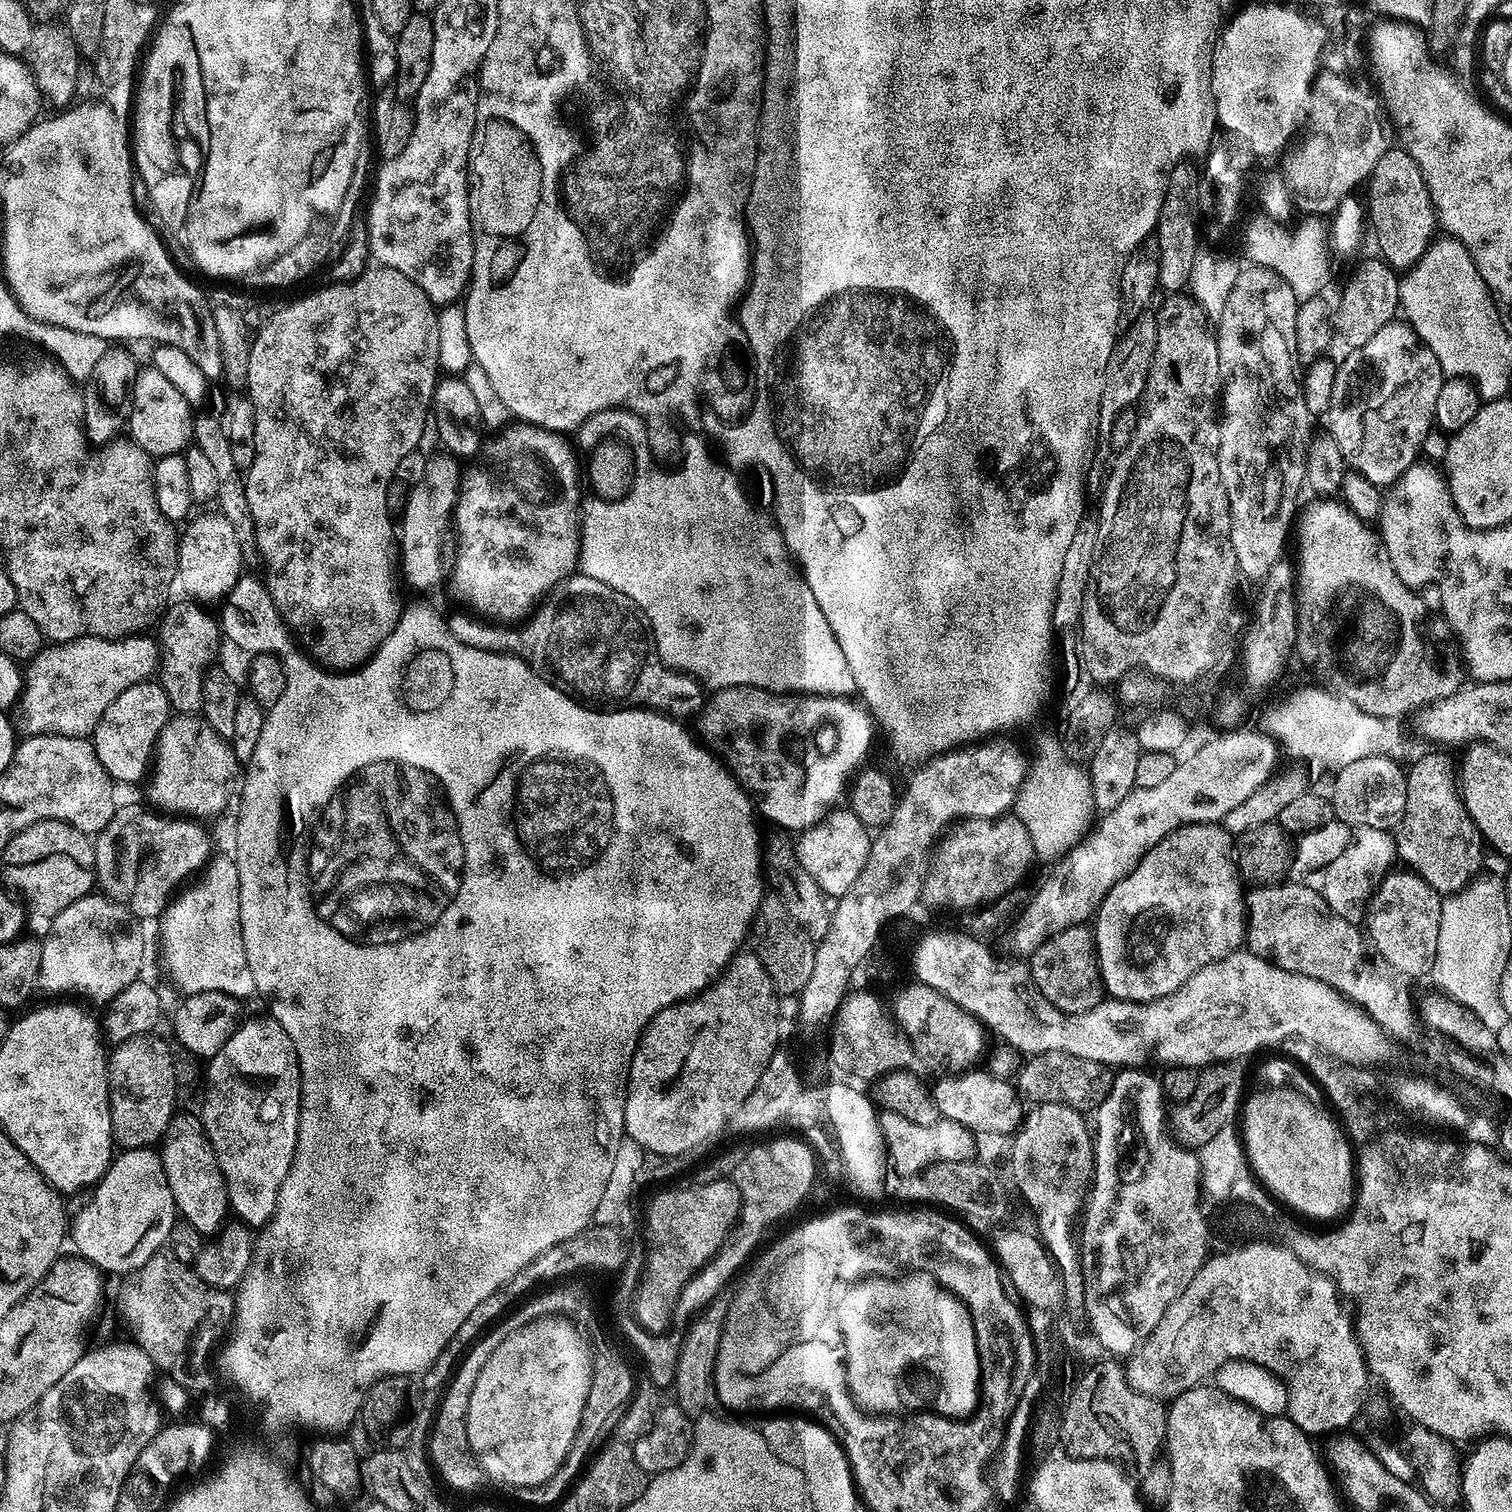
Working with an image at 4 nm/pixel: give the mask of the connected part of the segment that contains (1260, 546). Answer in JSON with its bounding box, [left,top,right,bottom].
[1214,266,1314,582]

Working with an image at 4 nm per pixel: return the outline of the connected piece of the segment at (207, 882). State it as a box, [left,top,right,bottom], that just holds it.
[159,854,257,998]

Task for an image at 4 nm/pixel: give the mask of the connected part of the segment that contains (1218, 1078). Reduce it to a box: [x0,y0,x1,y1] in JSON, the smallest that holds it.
[1170,1062,1245,1149]

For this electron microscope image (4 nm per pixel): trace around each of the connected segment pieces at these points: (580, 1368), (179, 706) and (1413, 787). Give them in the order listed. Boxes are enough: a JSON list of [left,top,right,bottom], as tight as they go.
[[465,1315,594,1490],[158,602,222,713],[1398,751,1486,894]]

